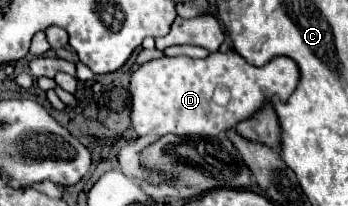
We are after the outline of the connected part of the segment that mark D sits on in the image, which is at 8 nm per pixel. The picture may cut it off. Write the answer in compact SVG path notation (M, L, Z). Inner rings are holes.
M228 51L228 53L210 53L204 59L190 59L190 57L162 57L152 59L144 65L140 65L132 77L130 77L130 95L132 95L132 107L130 107L130 127L138 133L138 137L156 135L162 137L166 133L174 135L222 135L226 129L236 127L238 123L250 119L256 115L266 103L272 101L272 97L278 97L280 101L286 101L294 89L298 87L300 69L294 59L290 57L274 57L262 67L250 65L240 53ZM218 85L218 97L226 97L228 101L220 105L214 97Z

